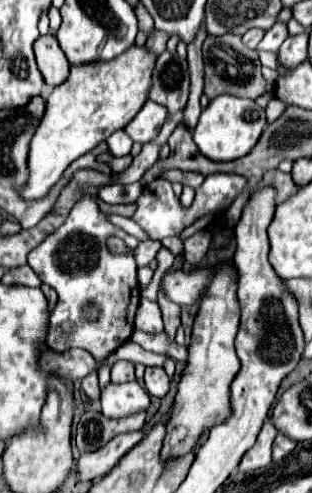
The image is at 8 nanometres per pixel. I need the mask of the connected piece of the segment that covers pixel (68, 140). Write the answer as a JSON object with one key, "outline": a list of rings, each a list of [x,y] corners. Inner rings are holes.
{"outline":[[[133,46],[129,54],[121,54],[121,58],[113,58],[113,62],[99,62],[97,66],[71,66],[69,78],[63,84],[55,86],[51,94],[45,98],[45,114],[29,144],[29,162],[27,162],[29,178],[25,186],[17,188],[23,200],[45,198],[73,160],[91,152],[93,146],[105,142],[115,130],[121,130],[131,122],[131,118],[141,110],[143,102],[147,100],[147,90],[151,86],[151,72],[153,72],[155,60],[157,58],[149,54],[145,48]]]}

